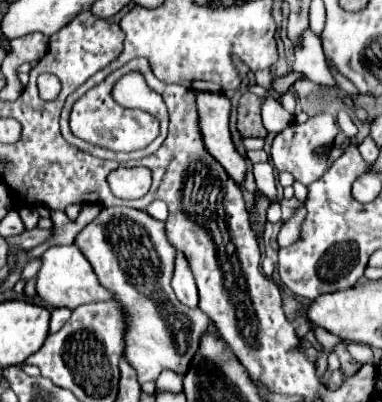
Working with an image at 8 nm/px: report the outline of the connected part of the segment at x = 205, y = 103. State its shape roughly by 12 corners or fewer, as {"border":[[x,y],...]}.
{"border":[[198,91],[206,151],[242,183],[246,161],[232,145],[226,95]]}

